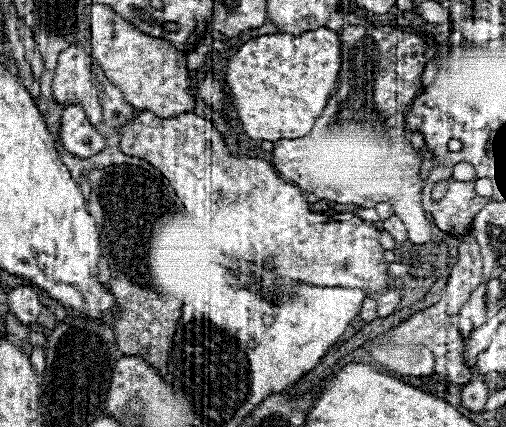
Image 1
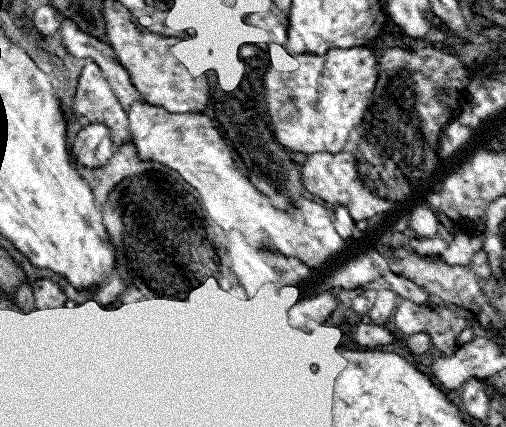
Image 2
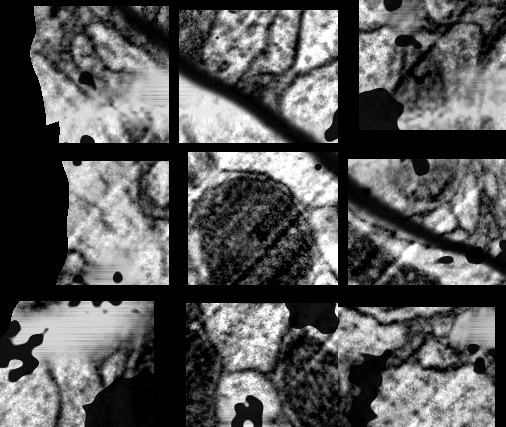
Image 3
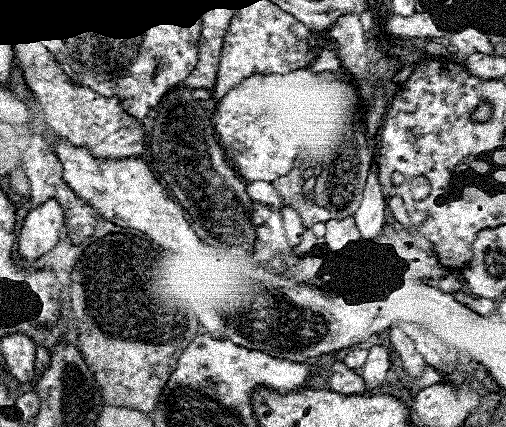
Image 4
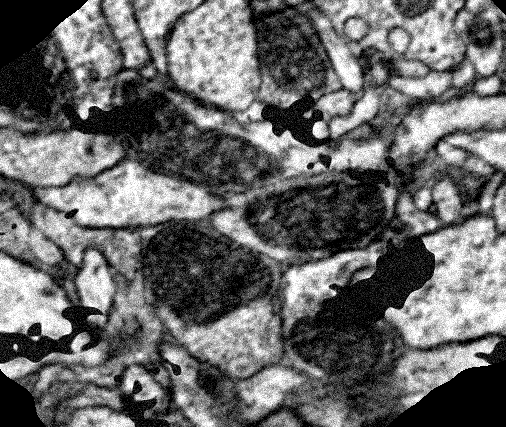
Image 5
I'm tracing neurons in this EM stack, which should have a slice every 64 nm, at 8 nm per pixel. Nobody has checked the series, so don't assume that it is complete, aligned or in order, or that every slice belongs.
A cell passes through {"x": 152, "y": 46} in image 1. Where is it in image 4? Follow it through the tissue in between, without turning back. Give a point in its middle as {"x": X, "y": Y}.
{"x": 101, "y": 123}

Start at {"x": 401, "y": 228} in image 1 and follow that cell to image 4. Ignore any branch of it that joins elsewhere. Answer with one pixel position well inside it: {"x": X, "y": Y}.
{"x": 370, "y": 220}

